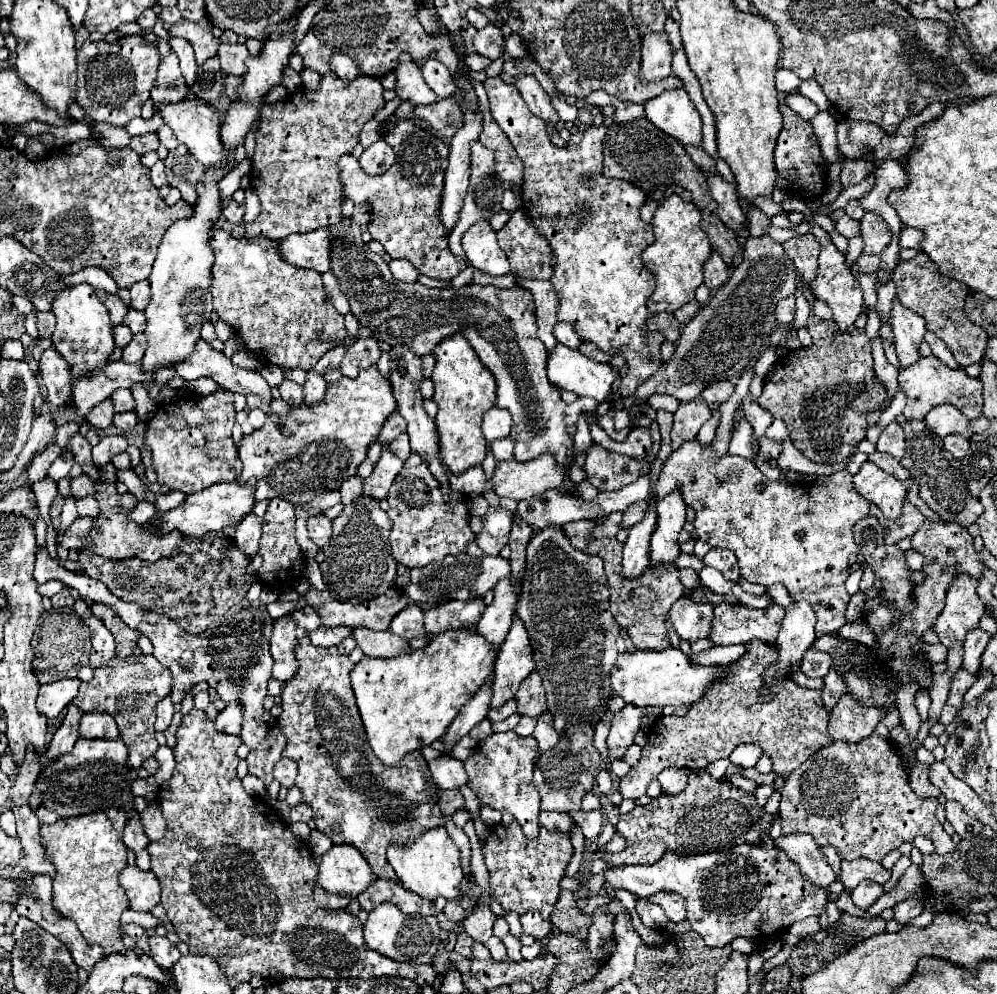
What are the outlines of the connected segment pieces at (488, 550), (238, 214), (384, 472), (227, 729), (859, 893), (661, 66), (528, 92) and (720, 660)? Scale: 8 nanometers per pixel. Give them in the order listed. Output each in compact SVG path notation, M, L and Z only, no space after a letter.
M501 506L491 508L483 518L483 530L475 538L479 548L489 556L497 556L501 548L509 542L511 522L513 522L513 512Z
M231 200L231 202L225 206L225 210L223 210L225 220L229 220L229 222L233 222L233 224L241 224L241 222L243 222L243 214L245 214L243 206L239 206L239 204L233 202L233 200Z
M385 448L373 474L363 480L363 492L369 496L375 496L377 500L387 498L389 486L393 484L395 476L401 472L401 468L403 468L403 462Z
M231 702L225 710L221 710L215 724L217 724L217 730L221 730L225 734L239 736L241 724L243 724L243 706L241 706L241 702Z
M863 880L853 892L851 892L851 898L853 898L853 904L861 910L867 910L879 896L883 894L883 886L881 884L873 884L871 880Z
M647 32L641 48L641 78L657 80L671 74L671 42L665 32Z
M533 76L515 78L515 86L535 116L539 116L545 122L553 122L553 124L559 122L559 116L557 116L555 108L551 106L547 92L539 86L539 82Z
M737 644L737 646L715 646L715 648L709 648L709 650L703 650L703 652L691 652L689 658L695 662L695 664L729 664L729 662L735 662L739 660L743 654L745 654L745 646L743 644Z

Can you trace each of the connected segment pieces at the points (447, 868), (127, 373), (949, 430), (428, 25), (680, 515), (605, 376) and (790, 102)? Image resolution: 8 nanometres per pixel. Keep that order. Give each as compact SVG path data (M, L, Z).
M435 826L423 832L417 840L411 844L391 844L387 848L387 860L393 866L401 886L409 892L415 892L423 898L435 900L437 896L443 896L447 900L453 900L459 896L459 882L463 880L463 870L459 862L459 848L447 834L445 826Z
M111 362L105 370L97 372L97 376L87 376L73 384L75 410L85 416L95 404L109 398L117 388L131 388L137 382L147 382L153 378L155 372L145 372L141 362Z
M941 404L937 408L931 408L931 412L925 416L925 422L941 438L949 436L949 434L959 434L959 436L965 436L965 438L971 438L973 434L979 434L979 418L969 420L953 404Z
M421 8L419 12L419 20L425 26L425 30L433 36L439 36L439 26L437 26L437 16L433 12L429 12L429 8Z
M679 490L669 492L665 498L657 502L657 530L651 536L651 566L659 562L673 564L679 556L677 534L683 530L685 524L687 504Z
M557 342L547 358L547 376L559 390L571 390L577 396L591 396L603 402L619 377L619 370L611 364L599 364L579 350L571 350Z
M789 94L787 98L785 98L785 104L793 110L793 112L797 112L797 114L801 114L805 120L811 120L817 112L819 112L819 108L811 102L811 100L807 100L805 96L801 96L801 94Z

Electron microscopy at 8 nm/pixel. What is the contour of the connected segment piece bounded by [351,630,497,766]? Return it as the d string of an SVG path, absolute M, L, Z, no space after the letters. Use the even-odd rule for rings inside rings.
M449 630L413 654L395 658L365 656L355 664L351 682L363 728L375 756L385 766L395 766L405 754L421 750L443 738L461 706L493 670L497 652L467 630Z

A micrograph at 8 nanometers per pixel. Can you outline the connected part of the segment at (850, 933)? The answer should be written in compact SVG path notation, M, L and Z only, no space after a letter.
M843 914L837 926L827 928L827 930L823 928L823 930L819 930L815 936L809 936L807 940L801 940L799 946L791 952L791 956L789 956L789 960L787 960L785 964L791 968L793 976L805 978L805 976L813 974L813 972L817 972L819 968L823 968L827 962L835 960L835 958L837 958L839 954L843 954L849 946L859 944L861 940L867 940L867 938L871 938L873 934L879 934L879 932L885 932L885 920L881 920L881 918L865 920L865 918L855 918L855 916Z

